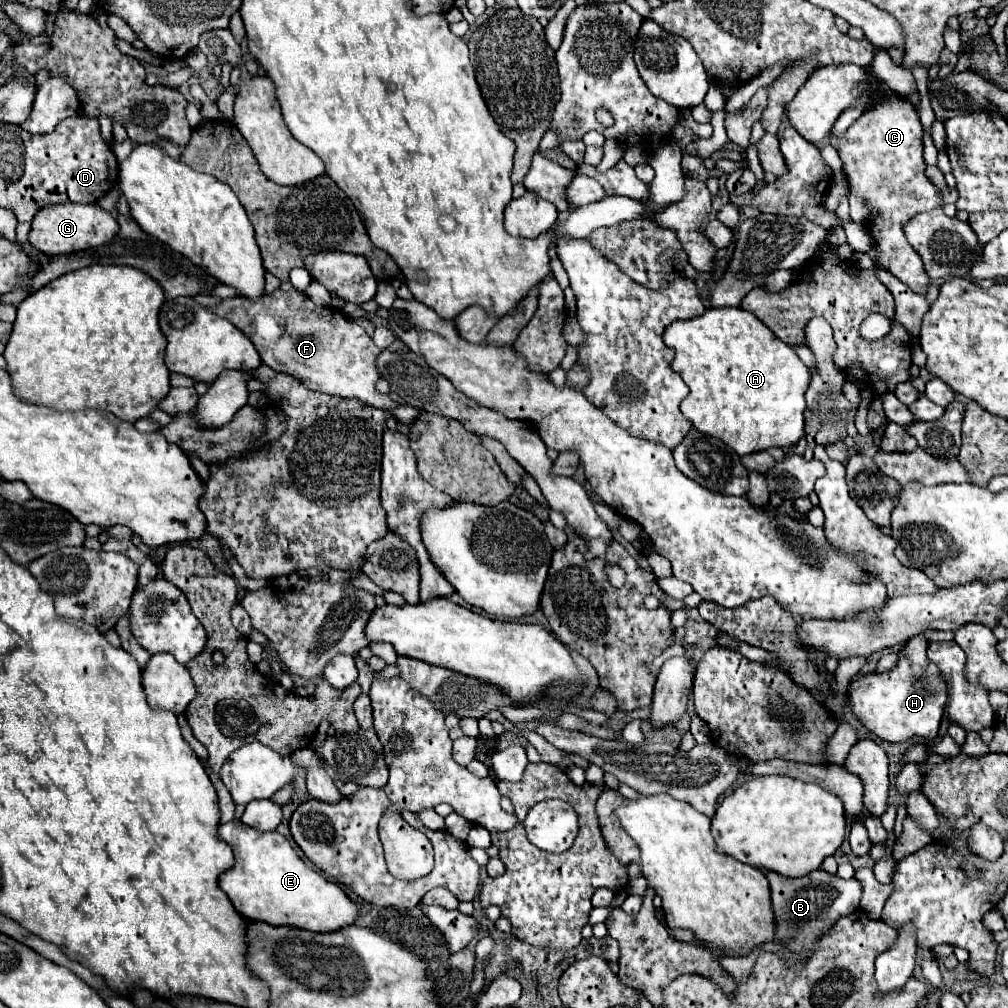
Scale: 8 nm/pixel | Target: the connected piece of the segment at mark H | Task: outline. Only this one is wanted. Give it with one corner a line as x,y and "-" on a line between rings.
925,632
909,638
901,648
901,658
889,674
865,674
849,686
849,704
853,714
867,730
887,742
905,742
915,736
931,740
939,732
943,710
947,704
947,690
939,678
939,668
927,660
929,640

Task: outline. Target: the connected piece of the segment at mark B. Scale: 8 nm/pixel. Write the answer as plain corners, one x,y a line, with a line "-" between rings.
821,868
801,878
781,876
769,870
765,872
765,876
771,886
771,904
775,916
775,936
771,942
783,946
777,952
777,956
783,962
793,962
793,964
805,962
813,952
817,940
835,926
837,918
853,914
853,910
859,908
861,884
855,878
843,880
837,874
829,874

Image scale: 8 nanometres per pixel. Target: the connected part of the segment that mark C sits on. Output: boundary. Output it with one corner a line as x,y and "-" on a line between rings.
899,96
885,98
885,102
879,102
861,114
841,138
831,138
831,144
837,148
843,170
849,178
849,190
865,198
871,208
865,228
881,254
881,264
917,294
927,292
929,276
923,268
921,256
907,240
901,240
901,226
917,212
943,206
937,186
925,176
921,138
923,128
917,110

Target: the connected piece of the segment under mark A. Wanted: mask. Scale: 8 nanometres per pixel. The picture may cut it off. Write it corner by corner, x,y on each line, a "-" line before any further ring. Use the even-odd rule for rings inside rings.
709,308
693,320
673,322
665,328
663,340
675,348
671,368
689,386
689,396
681,402
681,412
693,426
709,436
723,440
739,456
771,446
791,448
805,434
805,390
811,382
809,368
799,360
795,350
781,342
759,318
741,308

